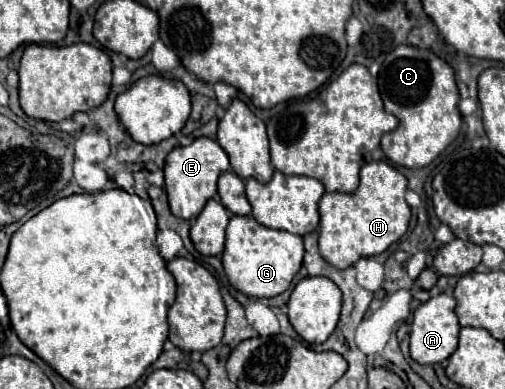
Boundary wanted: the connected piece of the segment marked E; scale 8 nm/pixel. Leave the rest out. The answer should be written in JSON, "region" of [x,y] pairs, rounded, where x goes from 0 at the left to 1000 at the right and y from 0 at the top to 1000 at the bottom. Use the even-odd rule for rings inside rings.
{"region":[[[390,352],[370,378],[347,378],[327,409],[327,491],[335,506],[335,532],[347,558],[386,563],[406,522],[430,501],[434,445],[453,440],[450,393],[438,373],[414,352]]]}

